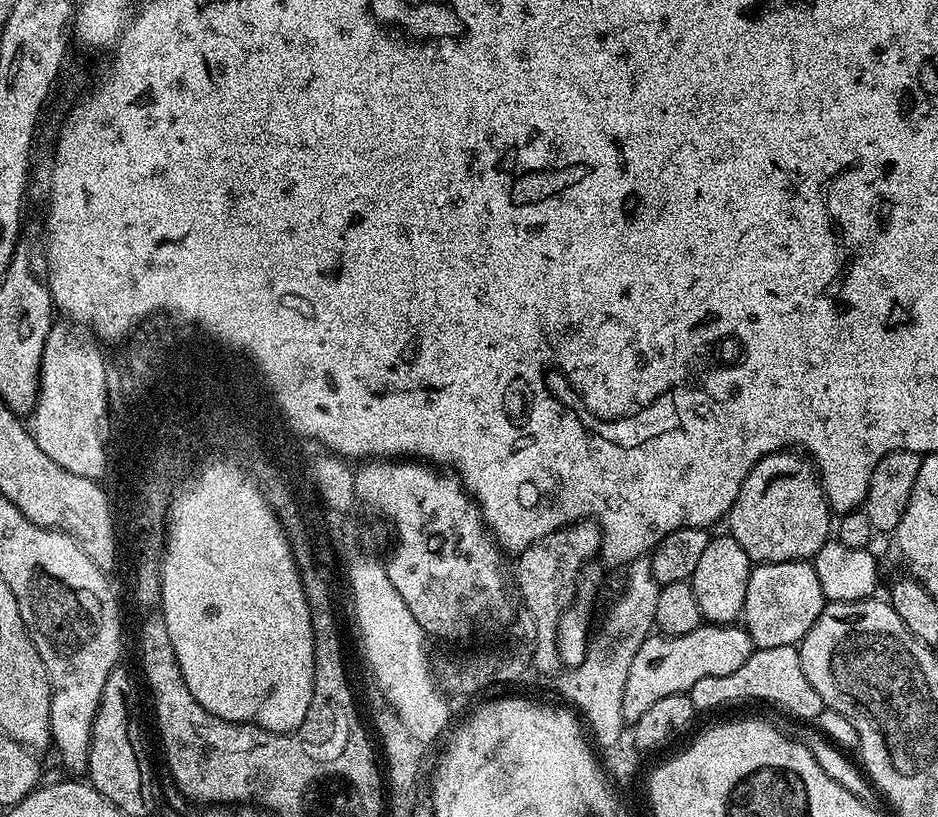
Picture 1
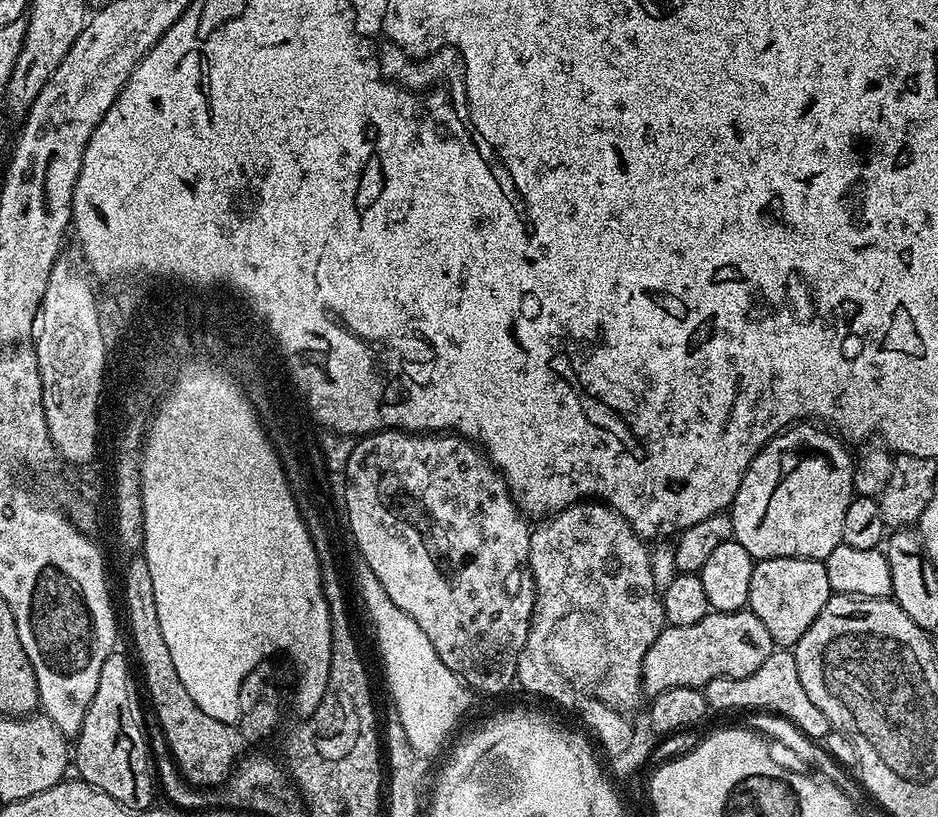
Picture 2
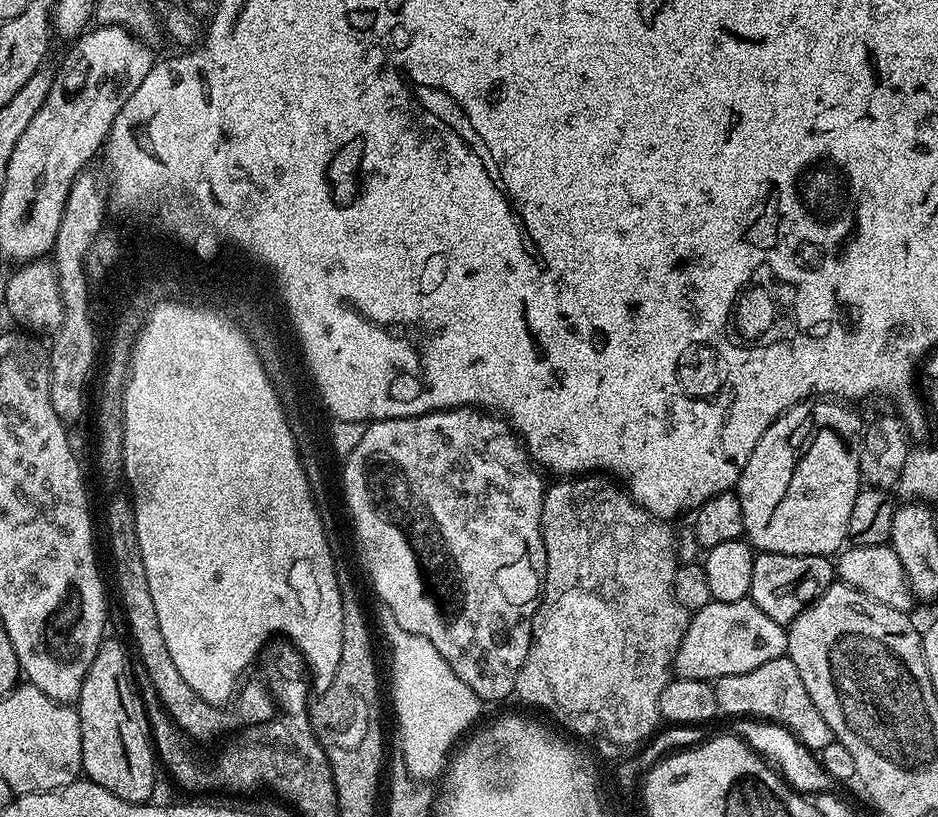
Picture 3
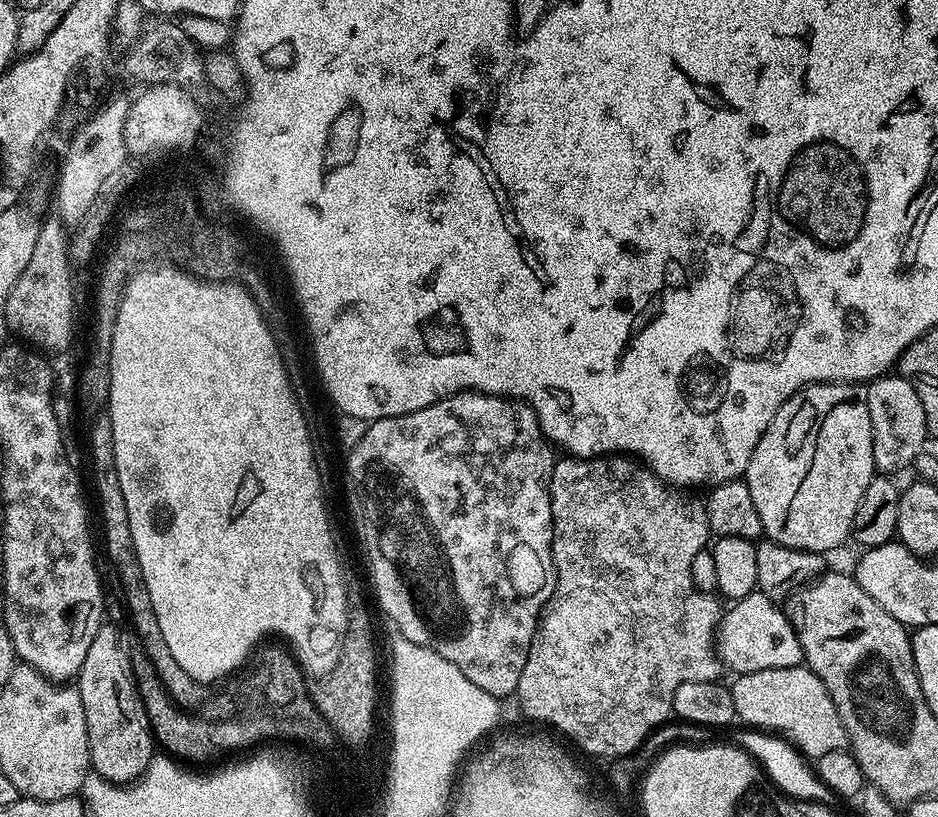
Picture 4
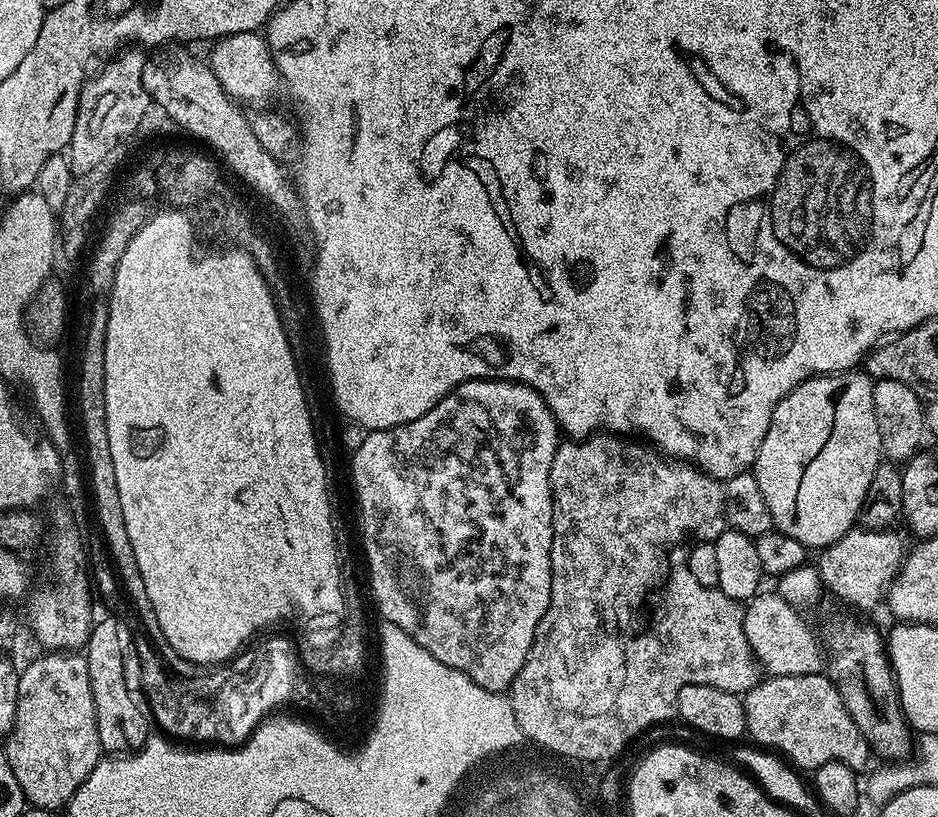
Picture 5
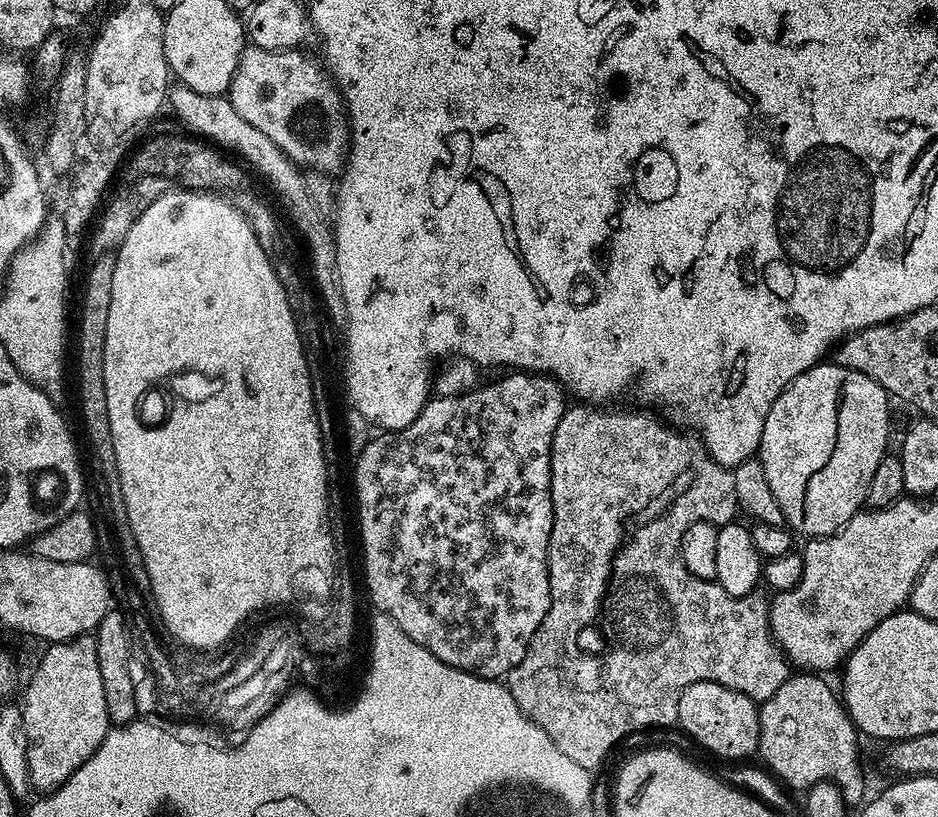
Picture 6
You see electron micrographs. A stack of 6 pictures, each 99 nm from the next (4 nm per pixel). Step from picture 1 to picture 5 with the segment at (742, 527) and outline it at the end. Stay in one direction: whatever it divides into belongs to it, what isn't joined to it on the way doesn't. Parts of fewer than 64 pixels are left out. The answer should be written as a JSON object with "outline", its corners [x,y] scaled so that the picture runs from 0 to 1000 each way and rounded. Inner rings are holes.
{"outline":[[[921,453],[865,460],[829,492],[817,536],[812,536],[804,581],[812,610],[817,610],[817,619],[821,619],[826,650],[851,659],[864,673],[884,671],[908,650],[916,638],[919,610],[928,600],[932,575],[940,567],[941,546],[932,509],[931,469],[931,461]]]}

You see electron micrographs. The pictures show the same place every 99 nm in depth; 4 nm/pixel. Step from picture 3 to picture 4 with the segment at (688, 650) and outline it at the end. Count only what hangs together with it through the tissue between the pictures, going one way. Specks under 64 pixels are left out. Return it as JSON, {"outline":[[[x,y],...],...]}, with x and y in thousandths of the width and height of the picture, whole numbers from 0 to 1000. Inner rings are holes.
{"outline":[[[810,723],[800,726],[795,732],[784,736],[780,744],[771,750],[763,771],[763,800],[773,819],[781,818],[781,824],[792,825],[804,820],[825,820],[826,818],[852,818],[857,807],[857,797],[851,786],[851,776],[840,760],[840,750],[828,736],[817,732]]]}

